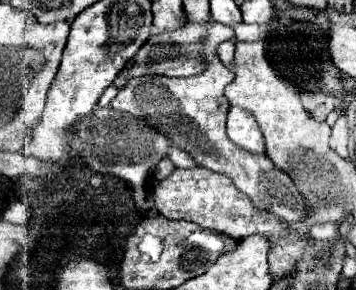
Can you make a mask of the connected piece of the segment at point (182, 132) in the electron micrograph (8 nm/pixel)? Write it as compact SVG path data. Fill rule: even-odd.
M206 58L206 70L188 78L168 78L168 76L142 76L130 78L126 86L112 100L112 108L120 112L134 114L142 118L148 126L162 132L174 146L188 152L200 166L214 172L226 174L234 180L234 186L244 192L256 208L274 214L278 220L288 224L304 220L306 208L302 206L302 196L296 190L290 176L278 170L266 154L252 154L238 148L226 134L226 114L228 100L224 88L234 80L234 72L228 70L220 58Z

